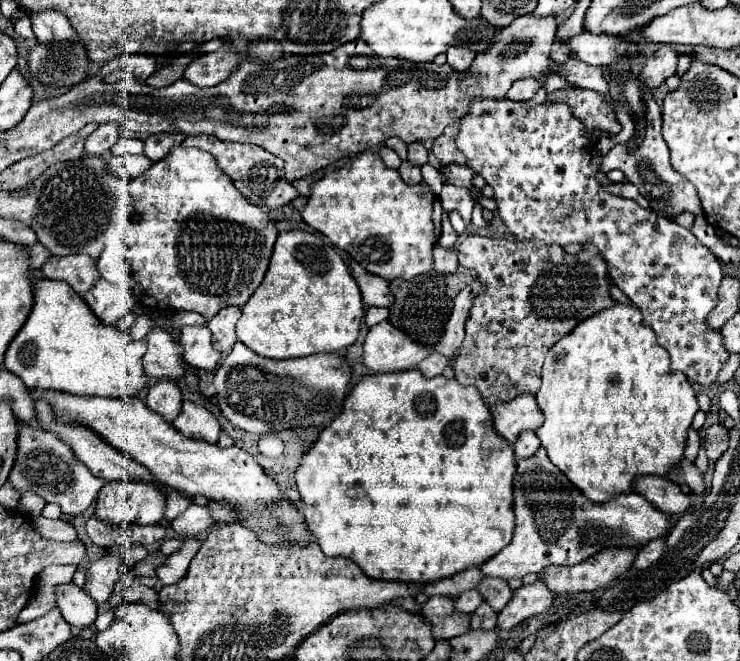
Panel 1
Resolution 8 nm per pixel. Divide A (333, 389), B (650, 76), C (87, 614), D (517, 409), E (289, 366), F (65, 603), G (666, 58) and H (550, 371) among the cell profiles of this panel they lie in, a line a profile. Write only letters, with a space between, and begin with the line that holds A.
A E
B G
C F
D
H

